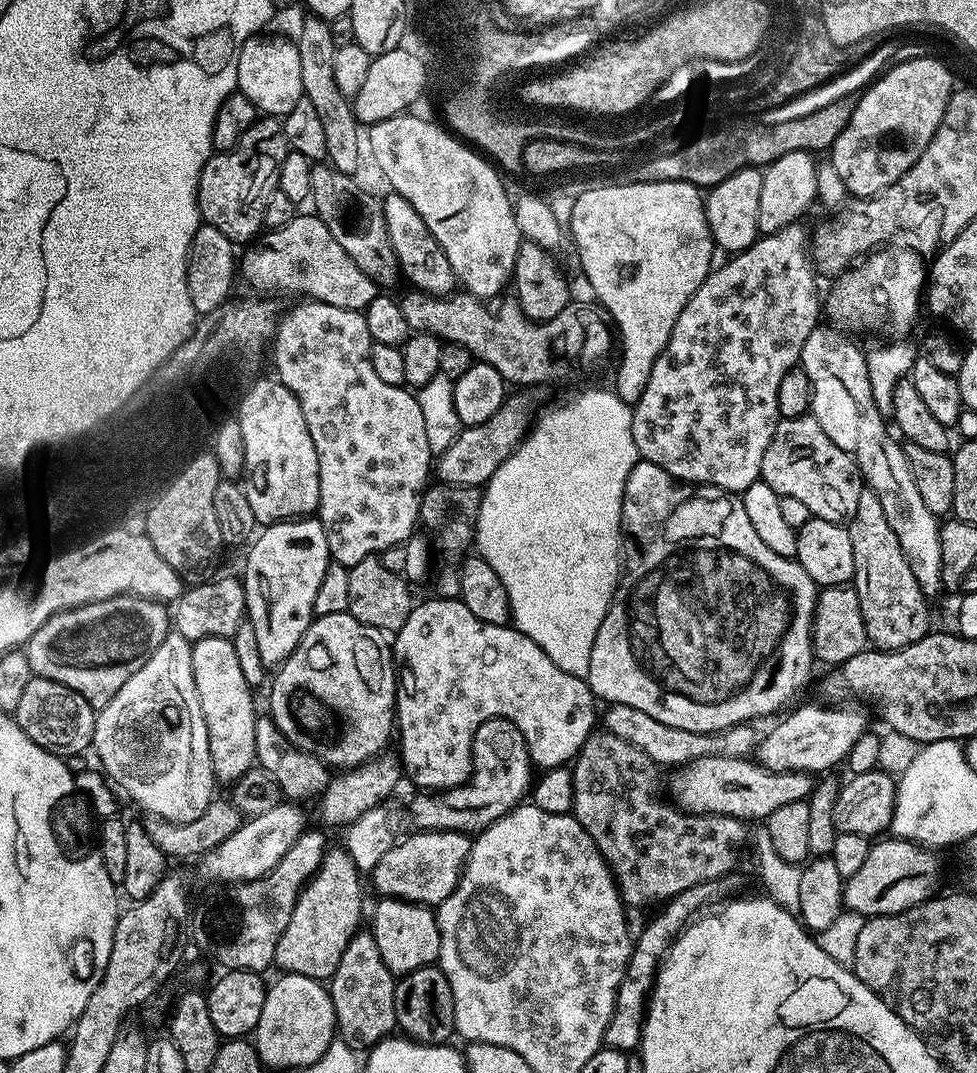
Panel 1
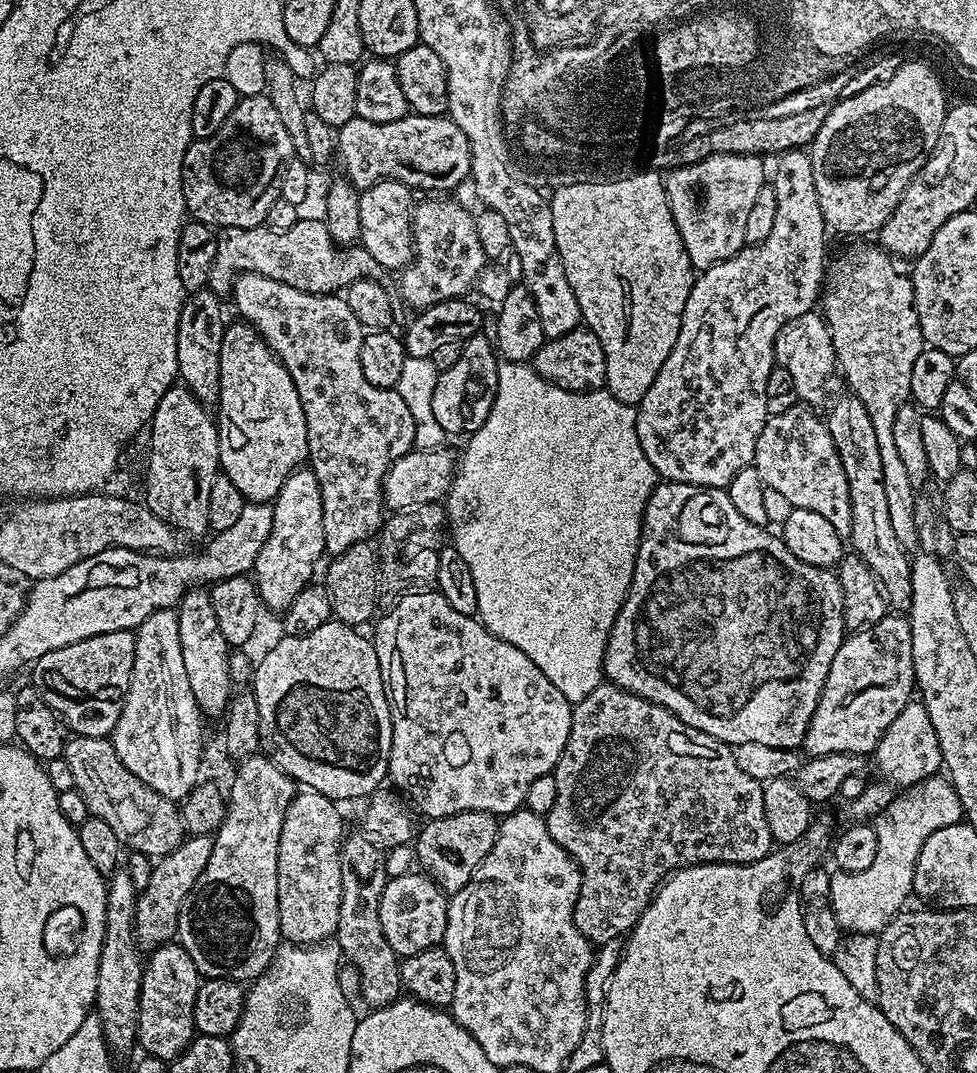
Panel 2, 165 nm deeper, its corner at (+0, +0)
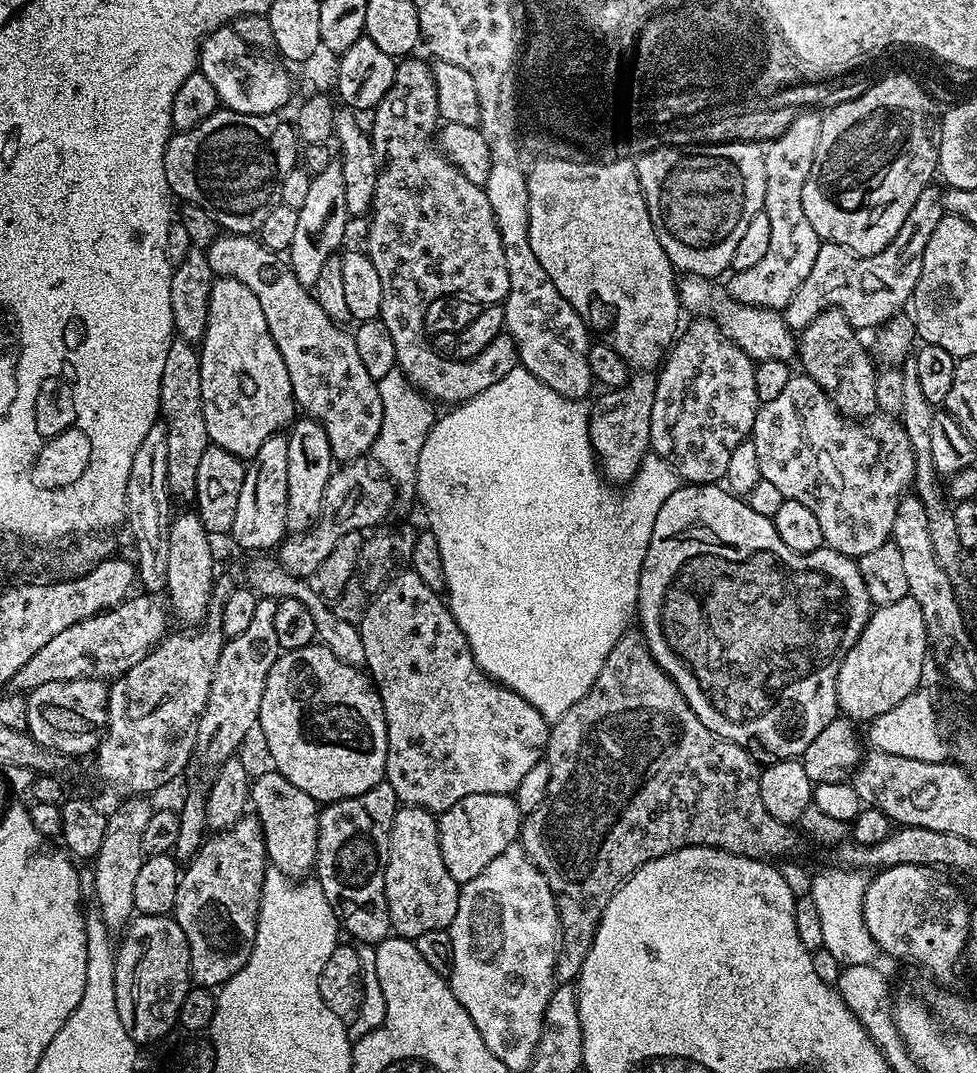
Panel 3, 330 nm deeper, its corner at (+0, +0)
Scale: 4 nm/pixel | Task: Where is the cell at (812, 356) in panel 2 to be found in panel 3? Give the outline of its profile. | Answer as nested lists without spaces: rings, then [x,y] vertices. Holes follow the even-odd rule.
[[[681,275],[678,280],[680,306],[685,313],[696,312],[697,317],[711,318],[720,327],[721,332],[734,341],[754,362],[762,360],[791,361],[798,352],[798,336],[790,326],[786,326],[783,315],[774,308],[755,308],[743,304],[728,295],[707,276]]]

